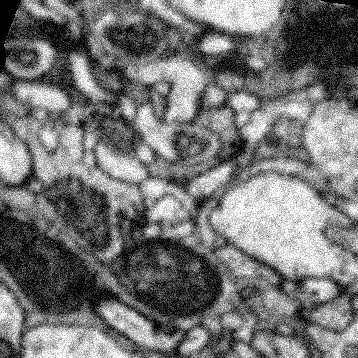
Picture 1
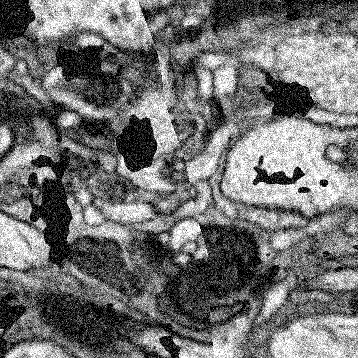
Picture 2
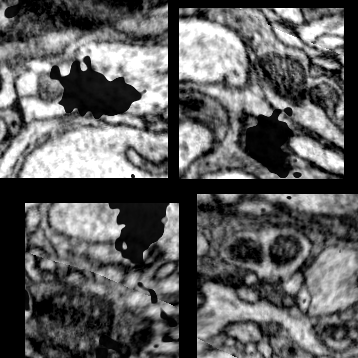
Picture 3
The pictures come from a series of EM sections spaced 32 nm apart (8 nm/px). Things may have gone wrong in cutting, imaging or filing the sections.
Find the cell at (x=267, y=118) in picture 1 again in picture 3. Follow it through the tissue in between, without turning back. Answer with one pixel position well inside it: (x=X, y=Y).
(x=27, y=86)

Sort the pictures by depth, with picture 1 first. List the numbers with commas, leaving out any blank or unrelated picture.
1, 2, 3

